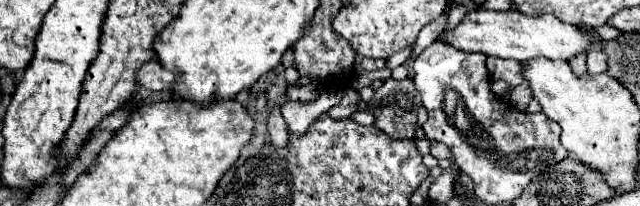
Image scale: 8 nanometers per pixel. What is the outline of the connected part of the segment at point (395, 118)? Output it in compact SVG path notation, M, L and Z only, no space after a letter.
M389 77L373 95L373 99L367 103L367 111L371 111L375 119L375 127L381 127L389 137L393 139L413 139L415 129L417 129L417 111L421 107L419 91L415 91L415 83L411 77L397 81Z

